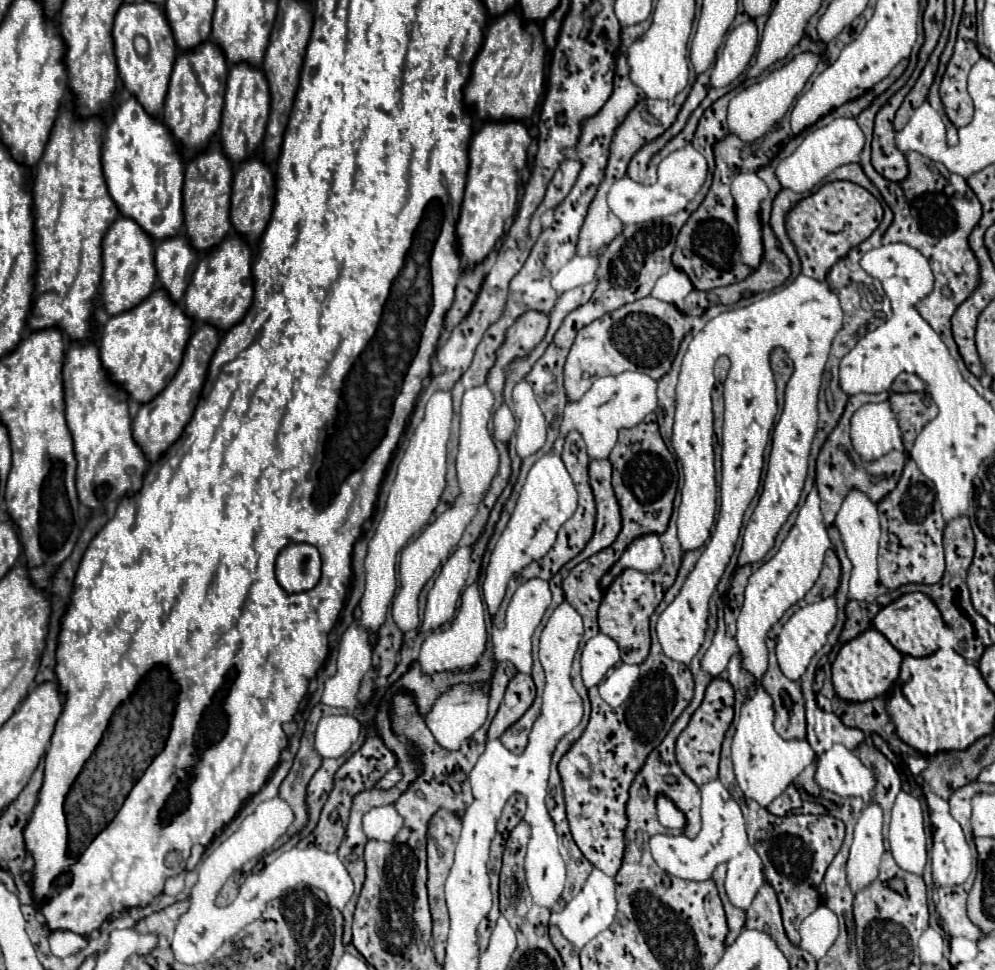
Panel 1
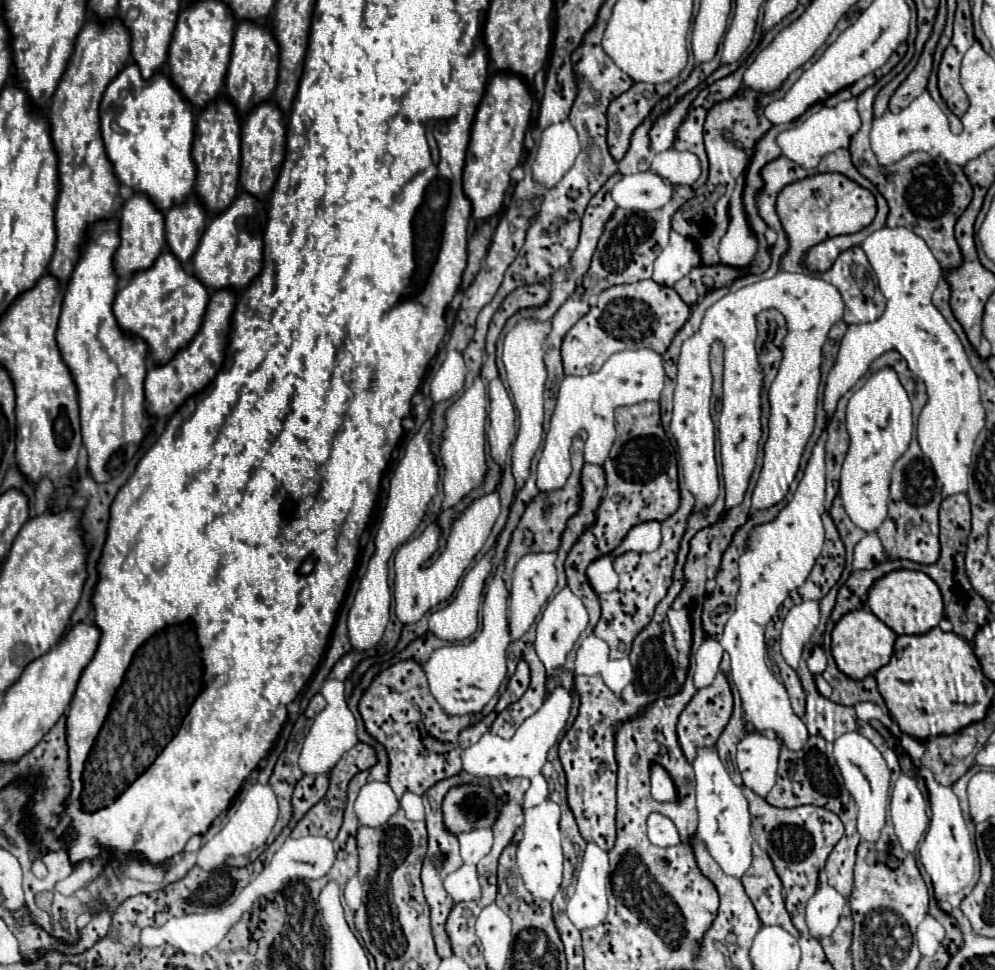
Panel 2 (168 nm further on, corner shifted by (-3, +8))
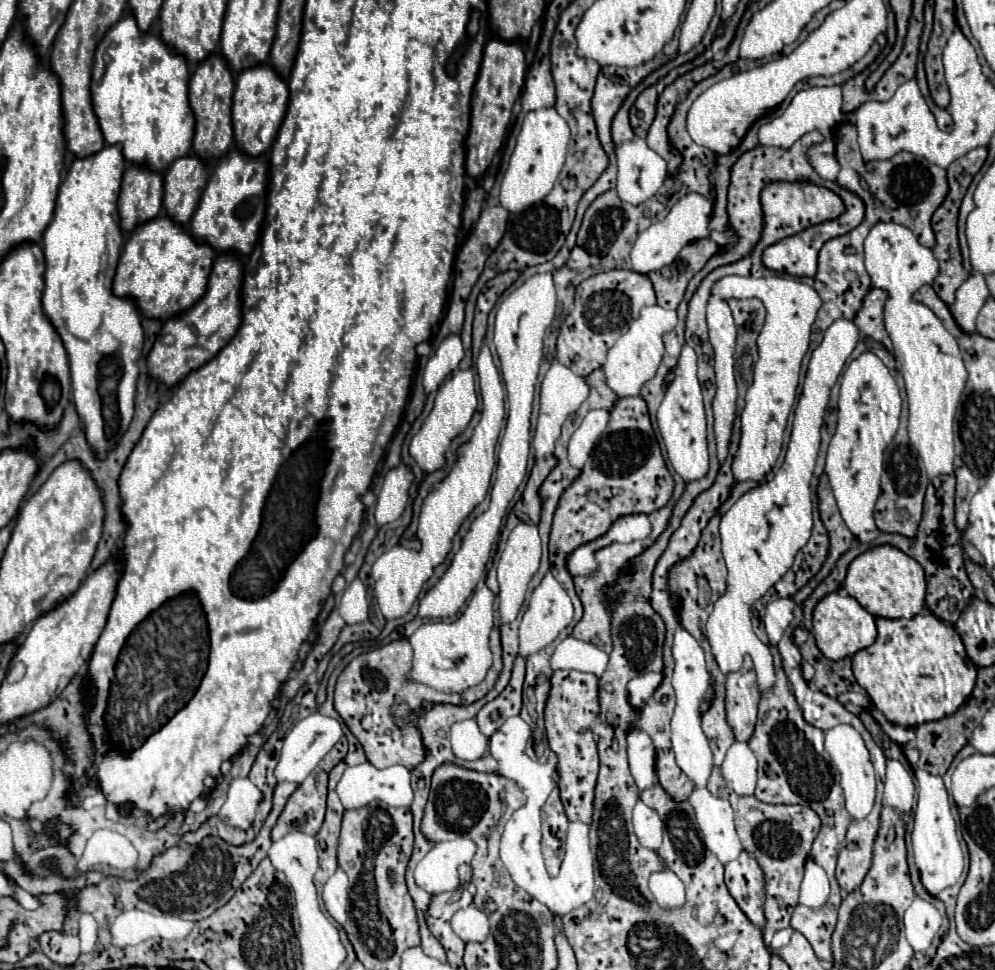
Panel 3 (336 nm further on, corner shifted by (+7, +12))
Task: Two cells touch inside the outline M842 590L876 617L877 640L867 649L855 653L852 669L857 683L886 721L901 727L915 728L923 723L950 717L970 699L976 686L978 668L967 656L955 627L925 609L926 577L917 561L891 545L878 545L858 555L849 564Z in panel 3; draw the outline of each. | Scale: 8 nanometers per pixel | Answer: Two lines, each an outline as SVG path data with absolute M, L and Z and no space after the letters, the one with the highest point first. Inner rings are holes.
M878 545L858 555L847 568L842 590L876 618L910 619L926 608L924 569L909 555L891 545Z
M929 610L910 619L876 618L877 640L873 645L855 653L852 669L859 686L871 703L893 724L915 728L923 723L950 717L970 699L978 677L978 668L967 656L962 639L955 627L941 621Z

